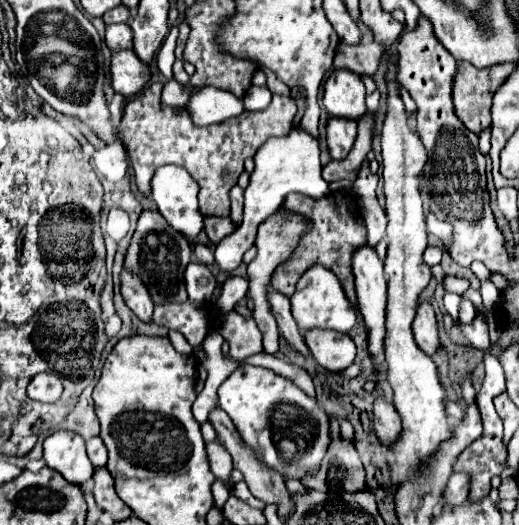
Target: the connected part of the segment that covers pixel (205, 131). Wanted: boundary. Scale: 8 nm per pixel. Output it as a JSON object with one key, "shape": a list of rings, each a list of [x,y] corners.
{"shape":[[[150,84],[148,88],[144,88],[136,98],[132,98],[126,108],[124,108],[124,116],[122,120],[114,126],[118,132],[118,138],[122,140],[122,144],[126,144],[128,148],[128,156],[134,168],[134,176],[136,176],[136,184],[140,188],[140,192],[150,194],[150,180],[156,172],[156,168],[160,168],[162,164],[176,164],[182,166],[190,172],[190,176],[198,182],[200,192],[198,192],[198,202],[200,202],[200,212],[204,216],[228,216],[230,214],[230,188],[236,186],[238,176],[244,172],[244,160],[246,158],[254,158],[254,154],[258,152],[258,148],[272,136],[286,136],[292,130],[292,120],[296,116],[296,102],[292,96],[282,96],[282,94],[272,94],[272,102],[266,106],[266,110],[260,112],[244,112],[232,120],[224,120],[220,124],[212,124],[212,126],[196,126],[192,124],[186,108],[182,108],[180,112],[176,112],[174,108],[160,108],[160,94],[162,94],[162,84]]]}

